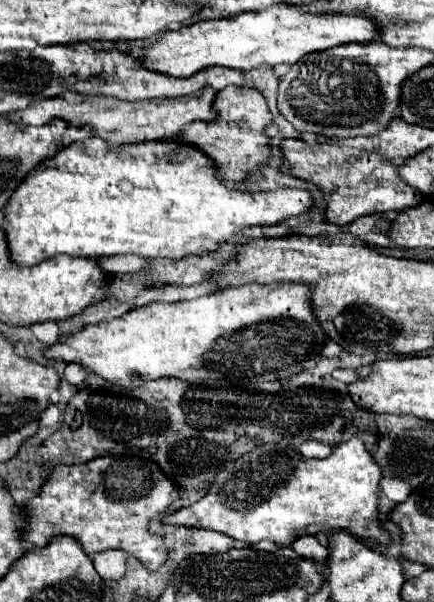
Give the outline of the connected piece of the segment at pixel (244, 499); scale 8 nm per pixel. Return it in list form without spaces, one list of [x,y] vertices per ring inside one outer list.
[[[353,437],[347,443],[337,445],[333,453],[325,459],[307,459],[289,445],[283,447],[283,443],[267,443],[255,447],[237,461],[225,463],[225,469],[217,473],[203,499],[171,515],[165,515],[161,521],[171,525],[211,529],[245,543],[259,543],[263,539],[269,539],[275,545],[291,545],[301,535],[313,535],[331,529],[331,531],[347,531],[355,537],[373,539],[377,543],[387,545],[389,535],[377,523],[379,481],[381,481],[381,467],[367,453],[359,437]]]

